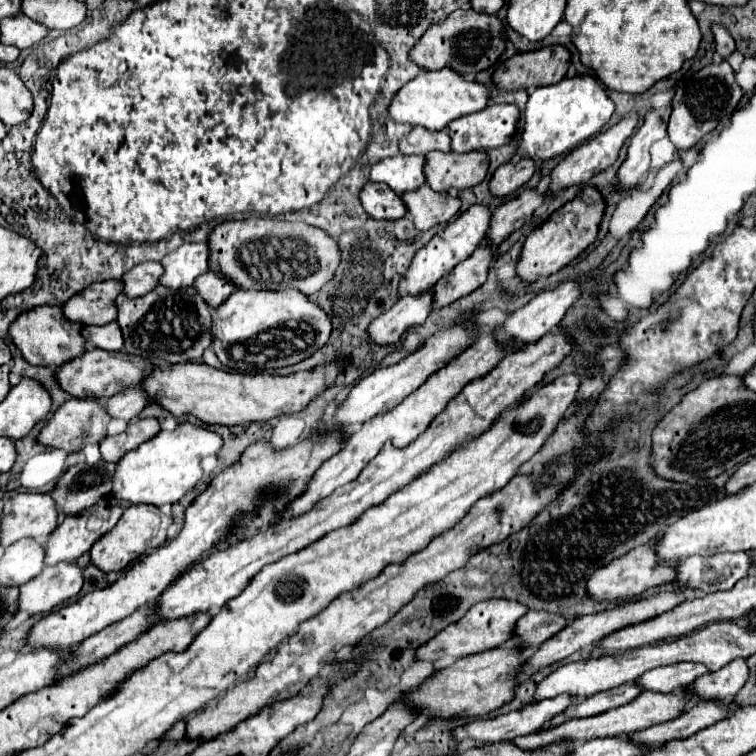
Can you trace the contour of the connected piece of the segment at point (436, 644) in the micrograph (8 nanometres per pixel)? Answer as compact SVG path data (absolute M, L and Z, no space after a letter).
M492 598L486 602L478 602L476 606L472 606L468 610L468 614L450 624L446 630L438 632L438 636L434 636L430 642L426 642L418 652L418 660L430 660L434 664L442 664L442 662L450 662L450 660L458 660L470 654L478 654L490 648L498 648L504 642L508 642L510 638L514 638L514 626L518 622L520 616L524 616L528 612L528 606L522 606L516 600L500 600L500 598Z

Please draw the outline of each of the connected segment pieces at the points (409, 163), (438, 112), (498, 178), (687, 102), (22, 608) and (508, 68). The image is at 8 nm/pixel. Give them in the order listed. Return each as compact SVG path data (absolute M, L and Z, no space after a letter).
M396 154L392 158L384 158L370 168L370 180L388 184L396 194L404 194L408 190L416 190L426 182L424 178L424 156L404 156Z
M442 68L438 72L426 70L424 74L418 74L414 80L410 80L406 86L402 86L390 106L388 114L394 118L394 122L410 124L410 126L424 126L428 130L442 130L448 126L448 122L478 112L488 104L488 90L484 84L468 82L464 76L450 68Z
M520 158L516 162L502 164L494 172L494 176L488 184L490 194L496 198L506 198L506 196L514 194L518 188L522 188L530 180L532 174L534 174L534 162L530 158Z
M722 60L720 64L710 64L702 68L694 78L688 78L676 86L676 94L672 98L674 110L668 122L668 138L678 150L690 150L704 134L712 132L722 118L732 116L740 98L742 90L728 62Z
M60 562L56 566L46 566L34 580L20 586L18 614L26 614L26 616L48 614L54 610L54 606L60 606L72 596L76 596L80 588L82 588L82 568L78 568L76 562Z
M546 46L532 52L516 54L504 64L500 62L492 74L492 82L508 92L528 90L556 84L566 76L570 52L564 46Z

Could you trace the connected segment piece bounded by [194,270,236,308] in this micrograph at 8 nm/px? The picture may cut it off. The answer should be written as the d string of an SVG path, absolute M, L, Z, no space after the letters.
M210 270L194 280L194 288L202 294L202 300L206 300L212 308L220 306L236 290L234 284L230 284L226 278L218 276Z

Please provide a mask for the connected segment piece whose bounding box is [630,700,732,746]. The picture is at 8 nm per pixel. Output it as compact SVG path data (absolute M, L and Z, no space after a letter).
M696 702L690 712L684 712L682 716L670 720L670 722L662 722L656 726L650 726L638 734L630 734L630 740L634 742L646 742L652 746L664 744L668 740L676 740L676 738L686 738L702 728L708 728L710 724L716 724L718 720L726 718L732 710L732 704L720 706L720 702Z

